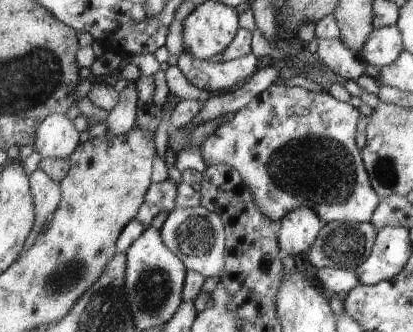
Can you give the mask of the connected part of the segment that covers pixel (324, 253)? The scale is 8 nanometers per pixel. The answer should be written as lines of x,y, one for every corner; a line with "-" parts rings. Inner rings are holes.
372,222
326,223
307,253
312,266
353,270
372,253
378,228

